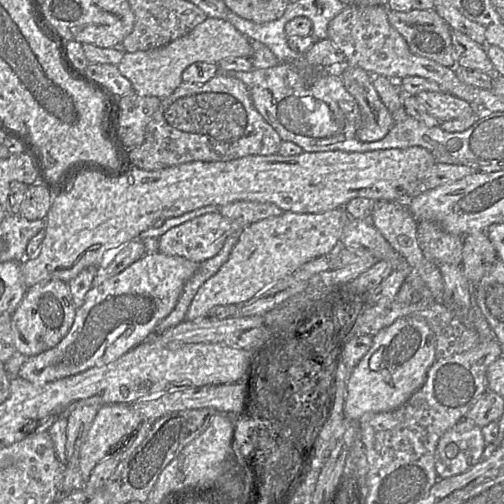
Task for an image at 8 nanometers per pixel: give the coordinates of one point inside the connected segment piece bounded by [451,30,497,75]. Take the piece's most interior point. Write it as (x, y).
(469, 54)

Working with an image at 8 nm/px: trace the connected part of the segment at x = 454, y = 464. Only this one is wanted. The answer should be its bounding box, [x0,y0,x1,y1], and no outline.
[435,418,486,479]

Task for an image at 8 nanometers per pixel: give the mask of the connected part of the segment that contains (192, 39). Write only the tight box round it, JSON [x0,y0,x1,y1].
[117,17,253,98]

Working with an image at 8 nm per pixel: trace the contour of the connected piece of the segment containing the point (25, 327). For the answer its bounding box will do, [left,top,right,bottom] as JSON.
[11,280,76,357]

